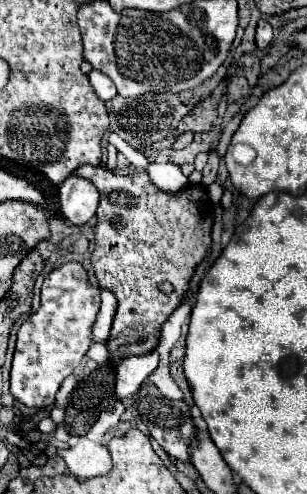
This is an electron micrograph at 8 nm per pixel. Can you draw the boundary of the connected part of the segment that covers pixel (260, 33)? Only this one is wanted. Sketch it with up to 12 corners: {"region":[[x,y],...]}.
{"region":[[261,19],[255,29],[259,49],[269,47],[274,33],[271,23]]}

